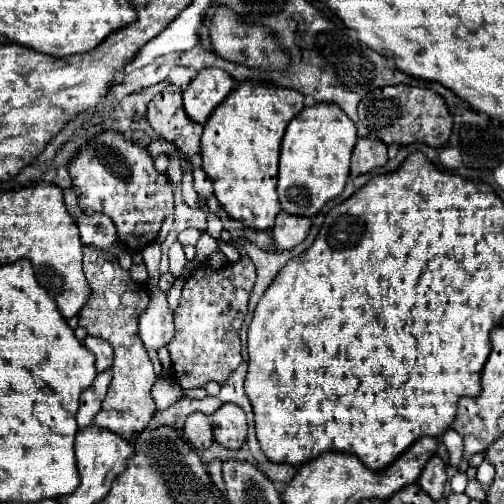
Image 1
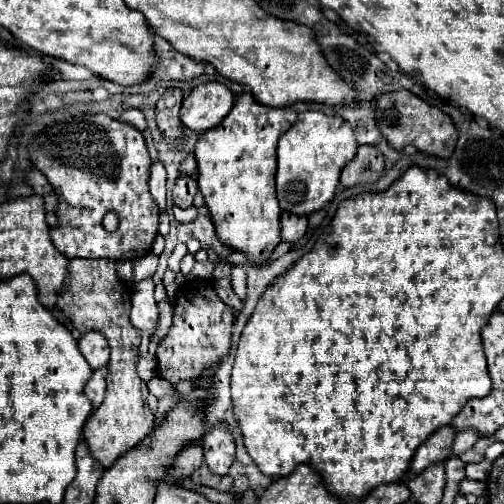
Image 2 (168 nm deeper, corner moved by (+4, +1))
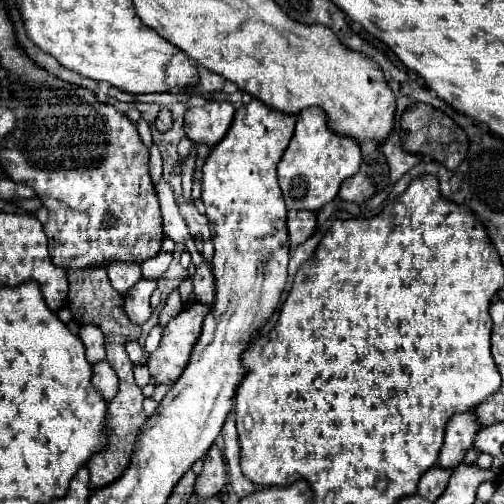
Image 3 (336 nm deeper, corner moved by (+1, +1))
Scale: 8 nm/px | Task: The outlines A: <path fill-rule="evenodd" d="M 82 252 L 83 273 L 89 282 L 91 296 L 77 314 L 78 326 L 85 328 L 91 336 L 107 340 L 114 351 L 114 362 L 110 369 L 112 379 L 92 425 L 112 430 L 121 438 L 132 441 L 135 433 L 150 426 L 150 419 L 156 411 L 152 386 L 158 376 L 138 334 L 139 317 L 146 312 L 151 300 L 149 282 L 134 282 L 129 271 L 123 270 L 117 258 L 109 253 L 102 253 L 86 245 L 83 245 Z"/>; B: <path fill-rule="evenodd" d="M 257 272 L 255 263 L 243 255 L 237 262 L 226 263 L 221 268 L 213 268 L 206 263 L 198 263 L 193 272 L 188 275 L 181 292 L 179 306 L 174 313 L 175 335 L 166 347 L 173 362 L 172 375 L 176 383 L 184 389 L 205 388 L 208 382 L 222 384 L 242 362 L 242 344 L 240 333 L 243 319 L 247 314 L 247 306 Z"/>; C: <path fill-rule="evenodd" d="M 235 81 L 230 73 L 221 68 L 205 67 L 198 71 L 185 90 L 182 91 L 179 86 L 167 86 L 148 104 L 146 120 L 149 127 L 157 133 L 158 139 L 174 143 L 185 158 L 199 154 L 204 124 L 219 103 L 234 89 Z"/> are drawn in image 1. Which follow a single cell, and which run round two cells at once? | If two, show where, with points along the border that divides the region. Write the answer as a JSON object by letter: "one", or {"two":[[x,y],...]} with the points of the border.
{"A":"one","B":"one","C":{"two":[[182,91],[182,108],[186,115],[203,125]]}}

